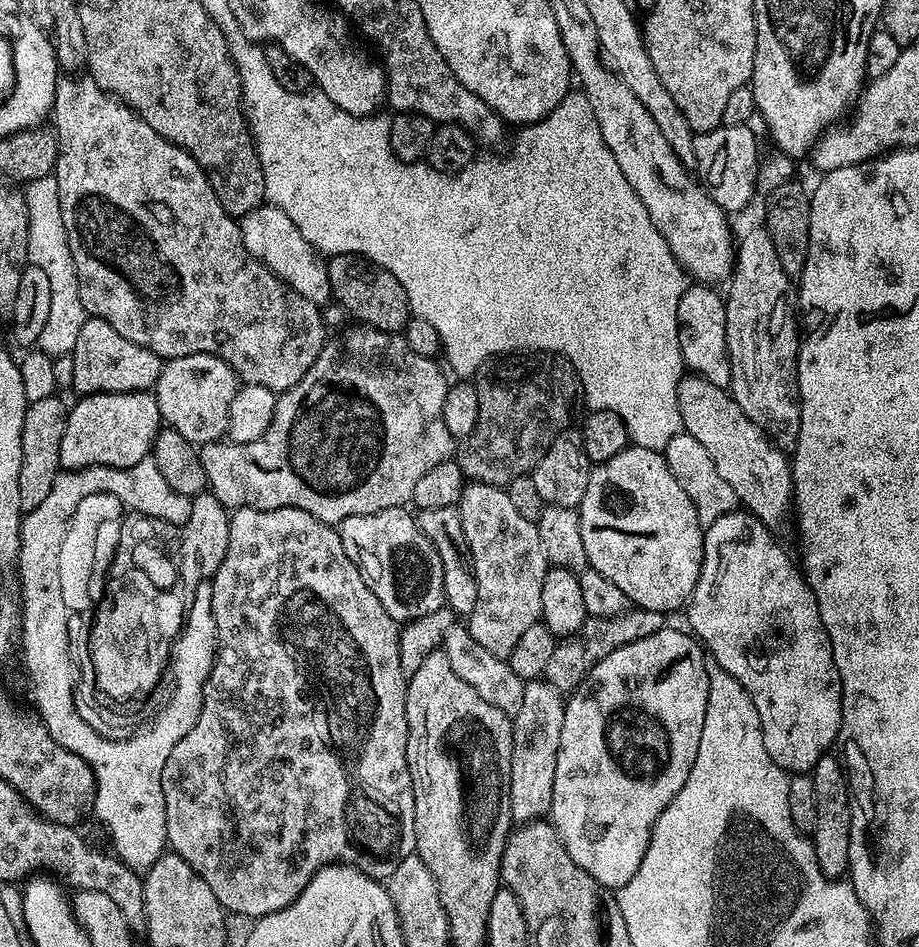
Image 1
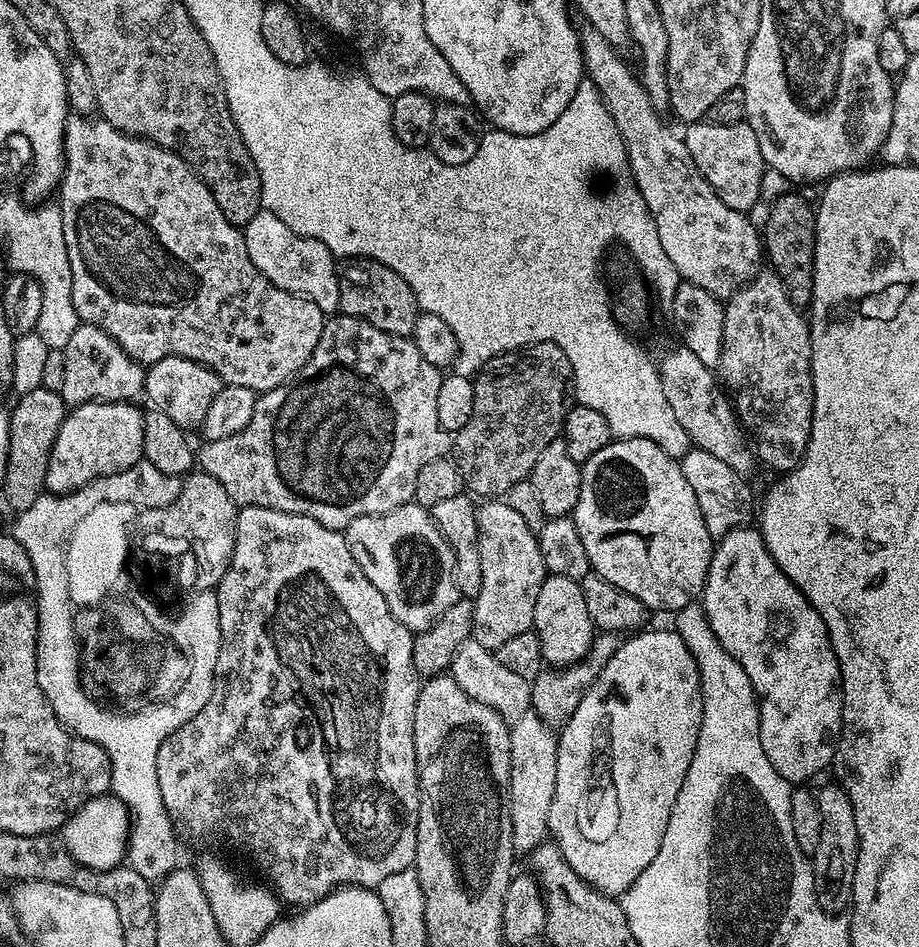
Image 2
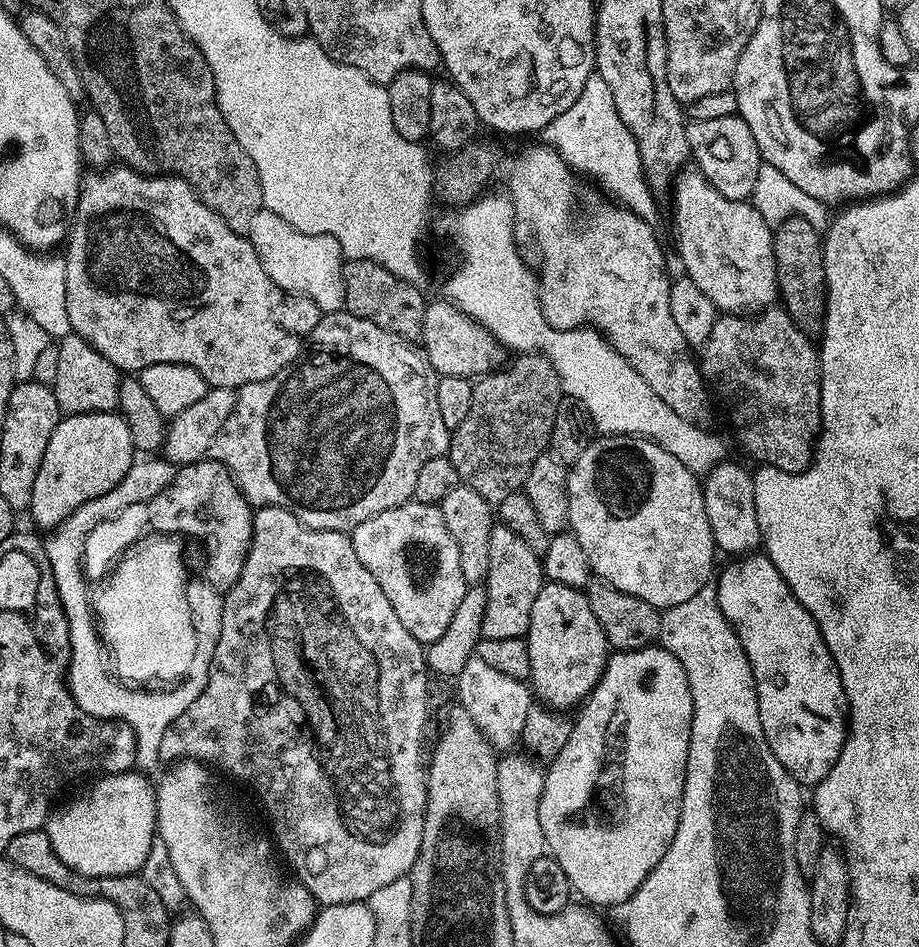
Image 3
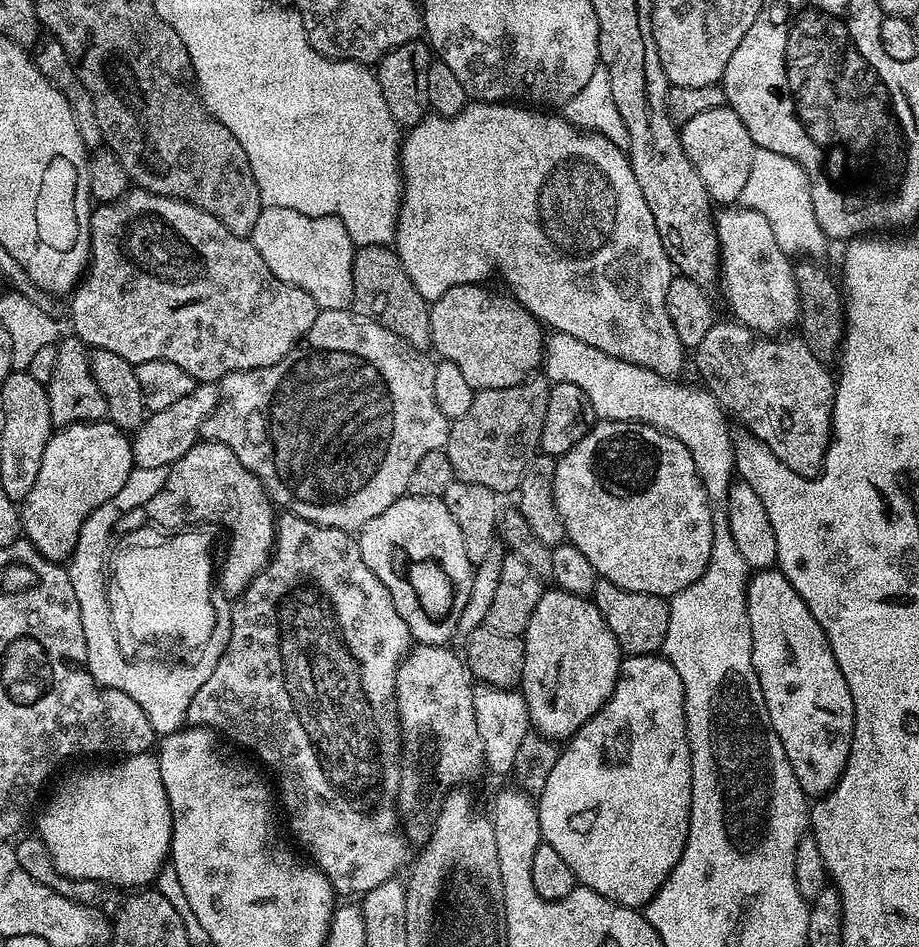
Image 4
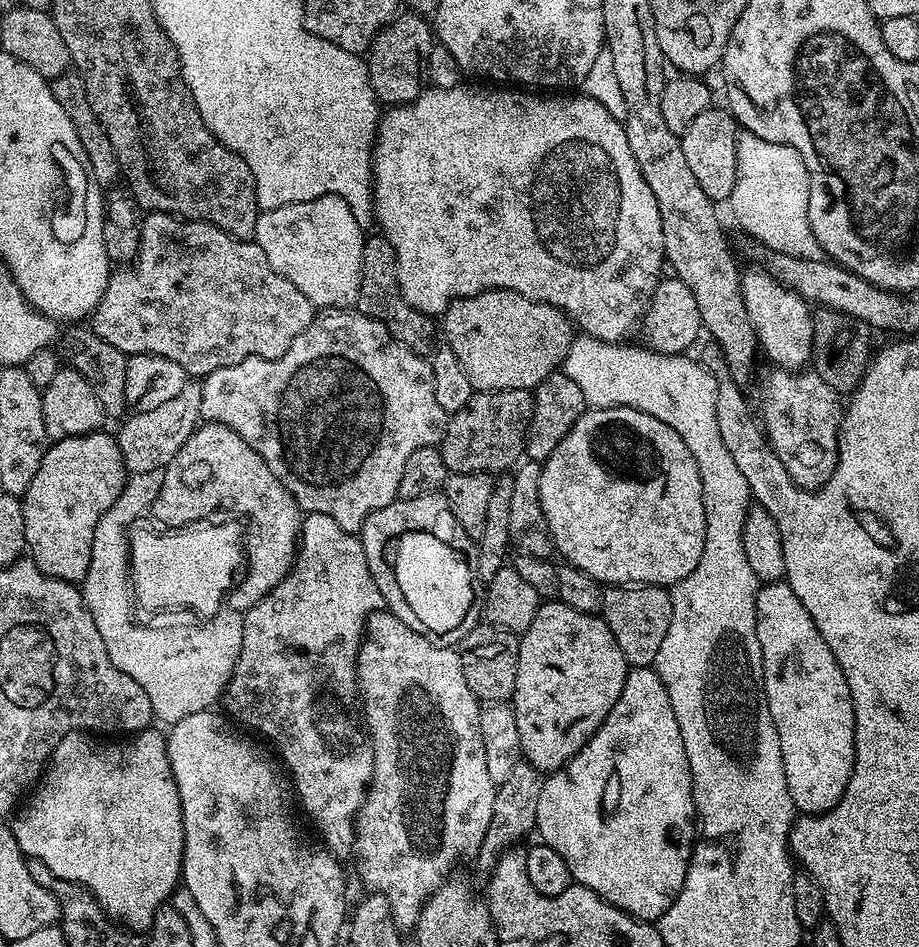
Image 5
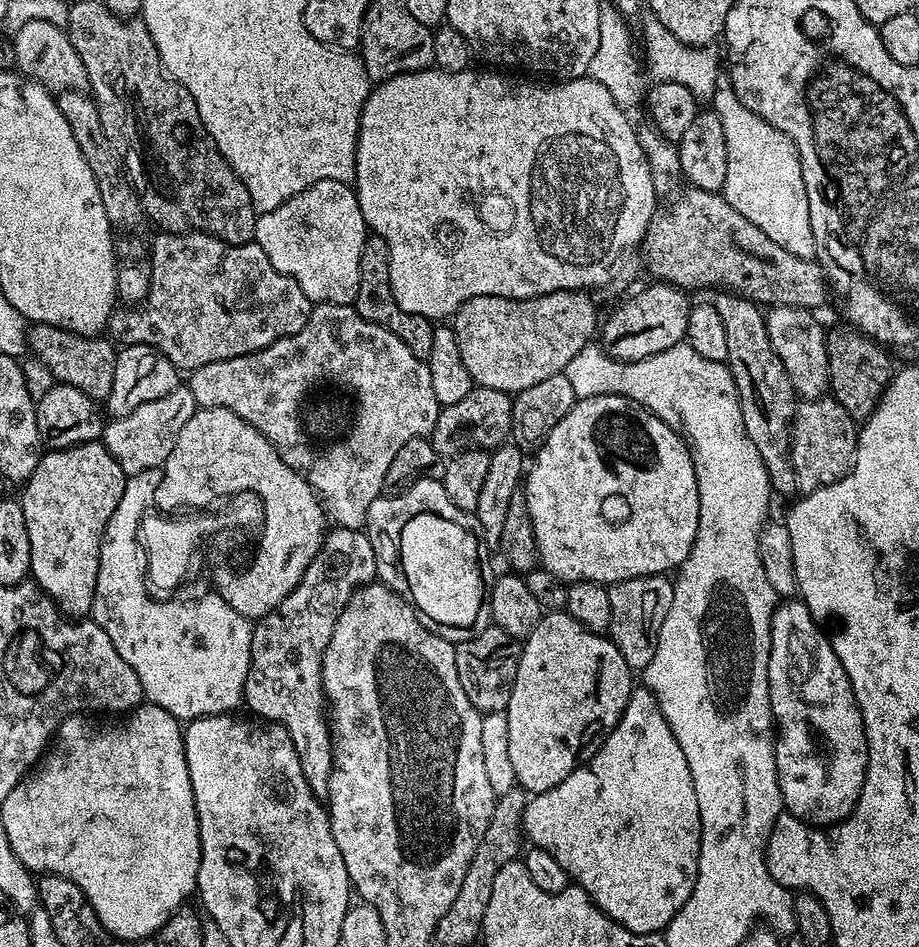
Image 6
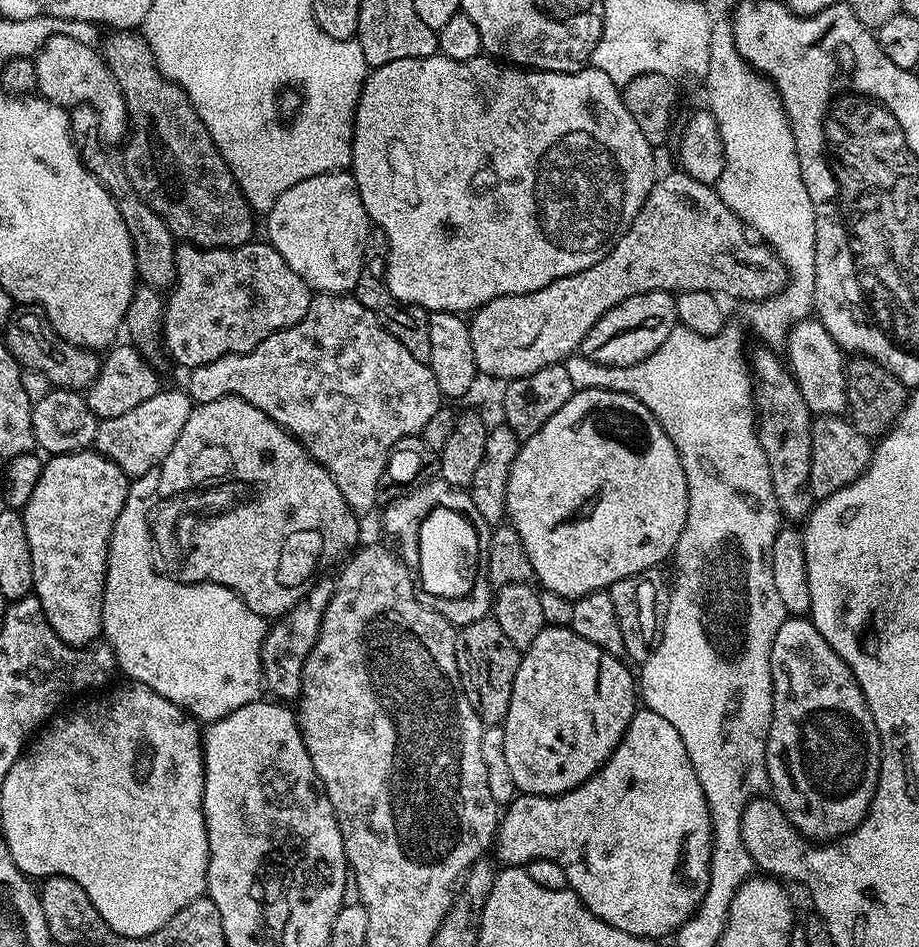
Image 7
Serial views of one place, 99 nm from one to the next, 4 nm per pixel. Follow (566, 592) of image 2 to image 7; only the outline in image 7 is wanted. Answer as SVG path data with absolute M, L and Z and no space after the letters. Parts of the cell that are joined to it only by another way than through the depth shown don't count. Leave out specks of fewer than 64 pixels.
M545 626L531 646L523 649L518 674L514 674L510 710L502 725L506 762L521 793L561 796L604 767L638 711L638 680L627 666L621 657L610 655L594 642L586 642L571 626Z

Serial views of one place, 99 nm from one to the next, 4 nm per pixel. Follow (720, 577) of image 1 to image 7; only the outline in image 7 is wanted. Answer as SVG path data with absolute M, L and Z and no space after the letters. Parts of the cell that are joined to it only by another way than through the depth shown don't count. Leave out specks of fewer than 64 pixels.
M803 616L785 618L770 650L772 667L772 725L764 764L768 767L771 799L784 811L785 818L812 842L831 842L860 825L868 812L880 777L880 736L866 698L848 671L846 662Z

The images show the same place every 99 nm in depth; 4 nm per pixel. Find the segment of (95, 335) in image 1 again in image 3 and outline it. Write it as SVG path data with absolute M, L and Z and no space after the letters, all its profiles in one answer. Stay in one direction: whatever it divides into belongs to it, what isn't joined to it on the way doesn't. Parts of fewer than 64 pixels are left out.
M69 334L59 337L58 374L51 386L54 398L64 416L77 416L87 412L115 412L119 402L119 388L122 379L120 369L114 367L90 342L81 336Z

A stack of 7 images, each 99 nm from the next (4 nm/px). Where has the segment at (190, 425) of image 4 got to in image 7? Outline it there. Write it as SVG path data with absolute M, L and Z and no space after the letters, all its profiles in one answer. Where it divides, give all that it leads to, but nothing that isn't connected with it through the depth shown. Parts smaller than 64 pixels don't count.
M162 390L154 394L154 398L134 406L134 410L118 414L118 418L99 421L96 425L95 451L117 464L129 478L146 474L152 468L159 468L166 454L170 454L174 442L178 442L178 434L182 434L182 426L186 426L186 418L190 418L193 407L187 391Z

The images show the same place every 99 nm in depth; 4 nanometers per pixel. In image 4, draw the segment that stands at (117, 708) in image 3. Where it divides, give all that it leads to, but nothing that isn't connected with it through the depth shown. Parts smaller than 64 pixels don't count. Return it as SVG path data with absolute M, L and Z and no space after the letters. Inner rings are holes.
M146 466L145 468L133 467L130 478L126 478L126 486L110 498L110 502L102 502L90 518L82 526L78 534L76 544L72 548L72 554L66 567L70 586L74 586L74 598L78 598L78 610L82 614L82 630L86 634L86 650L88 651L88 673L101 688L113 688L122 694L130 694L142 710L150 718L150 726L157 734L176 732L185 727L188 719L188 707L202 686L204 672L192 680L192 672L171 672L168 664L131 664L120 653L122 641L114 634L112 615L108 605L108 577L106 565L110 560L110 541L113 539L112 531L117 531L120 519L128 511L135 508L143 508L166 486L168 468L162 466ZM112 536L112 537L111 537ZM108 539L109 544L108 544Z

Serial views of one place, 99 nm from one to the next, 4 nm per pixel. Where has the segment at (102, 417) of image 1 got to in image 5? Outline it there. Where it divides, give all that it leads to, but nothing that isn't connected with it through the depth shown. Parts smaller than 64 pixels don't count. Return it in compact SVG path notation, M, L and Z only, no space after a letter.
M101 430L49 443L42 458L42 466L38 466L34 482L30 482L22 497L27 555L36 563L38 570L74 585L79 585L86 578L86 570L90 570L90 550L94 546L94 530L102 514L106 514L106 510L110 510L110 506L114 506L122 494L130 475L122 462L122 450L115 435L107 436L106 433Z

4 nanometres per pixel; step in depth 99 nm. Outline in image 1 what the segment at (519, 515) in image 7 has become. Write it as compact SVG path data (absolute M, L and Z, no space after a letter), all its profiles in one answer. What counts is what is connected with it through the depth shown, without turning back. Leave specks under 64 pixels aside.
M629 446L614 454L614 458L595 465L578 511L589 568L598 570L602 578L610 578L637 608L671 614L675 608L687 605L702 570L705 529L694 510L694 502L686 498L686 490L678 486L661 453Z

